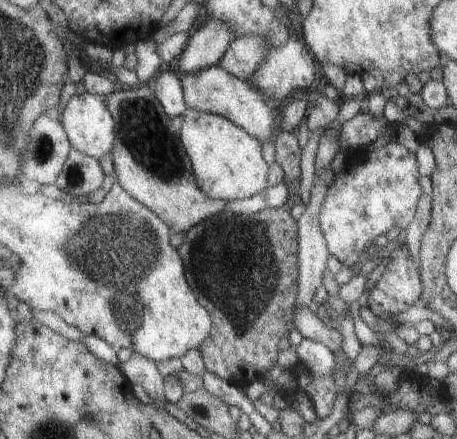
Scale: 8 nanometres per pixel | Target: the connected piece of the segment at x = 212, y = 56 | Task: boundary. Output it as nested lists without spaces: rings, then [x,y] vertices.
[[[208,19],[187,39],[185,49],[176,57],[177,74],[185,75],[216,65],[233,38],[231,27]]]

